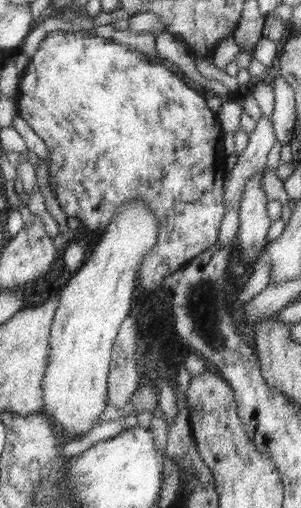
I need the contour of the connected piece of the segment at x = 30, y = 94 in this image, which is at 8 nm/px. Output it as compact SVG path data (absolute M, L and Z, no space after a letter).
M56 30L46 35L44 40L40 42L38 50L30 57L30 62L21 75L18 92L17 109L19 115L47 146L49 151L48 176L50 182L56 184L56 199L67 216L78 218L88 229L103 232L111 225L118 210L132 200L146 202L146 206L152 208L152 212L156 214L160 224L159 241L156 243L156 248L144 257L143 268L139 272L139 284L144 289L158 290L170 274L178 272L193 258L216 244L218 234L220 234L220 226L224 220L224 213L228 210L226 198L224 198L228 172L226 150L224 150L222 140L225 132L222 131L217 113L212 112L206 98L202 96L201 89L187 81L175 68L162 62L154 63L145 54L100 35L90 35L82 30L78 32Z

